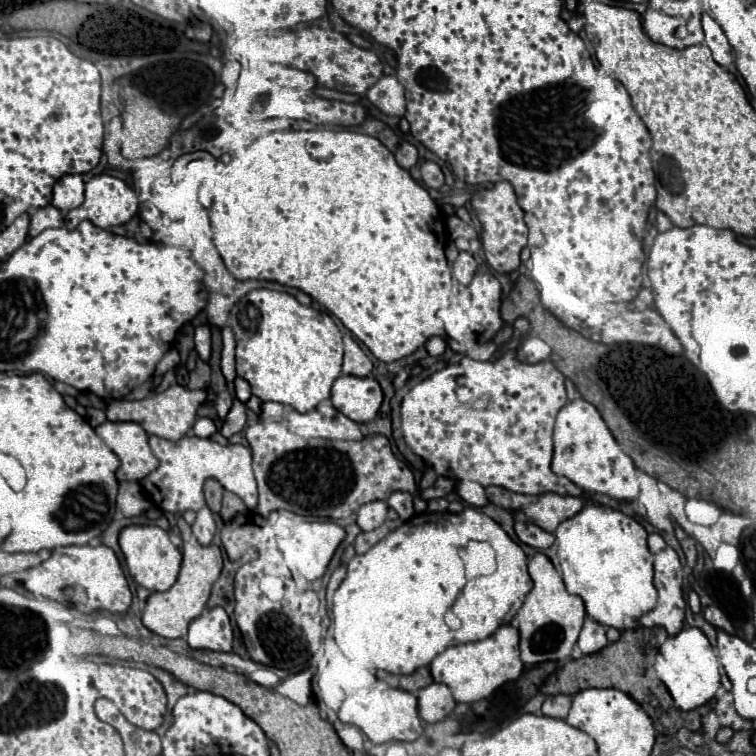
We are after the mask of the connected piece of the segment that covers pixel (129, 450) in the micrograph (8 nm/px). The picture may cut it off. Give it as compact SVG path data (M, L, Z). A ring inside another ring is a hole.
M104 422L96 434L120 458L116 478L120 482L140 482L158 466L158 458L148 446L148 434L136 422Z

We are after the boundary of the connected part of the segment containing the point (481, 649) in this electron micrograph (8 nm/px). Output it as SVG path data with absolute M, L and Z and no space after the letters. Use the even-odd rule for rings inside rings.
M510 624L500 626L492 636L484 640L446 648L440 656L434 658L430 666L434 682L446 684L452 690L456 702L476 702L488 698L502 684L516 680L522 674L522 668L524 664L520 660L520 650L518 650L518 630Z

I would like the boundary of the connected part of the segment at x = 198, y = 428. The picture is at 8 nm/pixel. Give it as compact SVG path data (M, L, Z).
M198 418L194 424L194 434L200 438L208 438L216 432L216 424L212 418Z

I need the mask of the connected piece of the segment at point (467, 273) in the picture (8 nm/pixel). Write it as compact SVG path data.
M460 252L458 260L454 262L452 268L454 268L454 276L456 276L456 280L458 280L460 284L466 286L466 284L472 280L474 272L476 272L476 262L474 262L472 254L468 254L468 252Z

